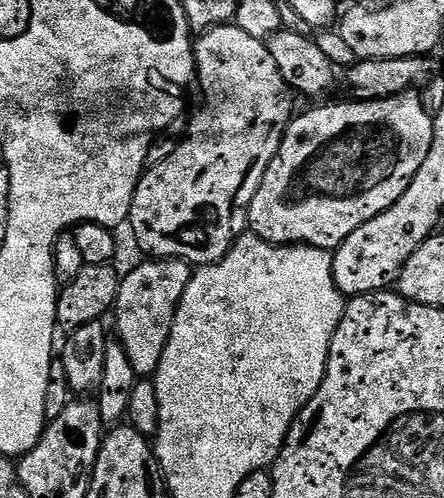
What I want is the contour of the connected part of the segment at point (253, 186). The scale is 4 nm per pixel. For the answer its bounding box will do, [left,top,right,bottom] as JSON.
[127,23,295,267]

